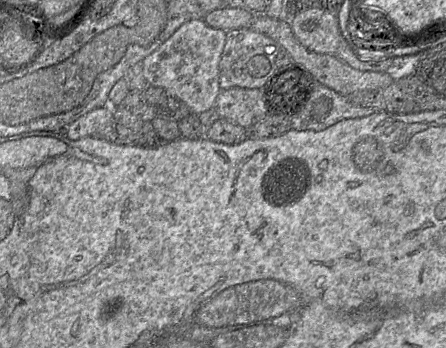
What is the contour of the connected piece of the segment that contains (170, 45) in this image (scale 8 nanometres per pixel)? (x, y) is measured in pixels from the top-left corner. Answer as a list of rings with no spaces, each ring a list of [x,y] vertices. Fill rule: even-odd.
[[[203,19],[184,23],[168,40],[142,61],[143,75],[149,85],[165,89],[171,97],[184,102],[190,114],[199,115],[215,108],[221,92],[219,64],[226,42],[226,31],[215,29]]]

